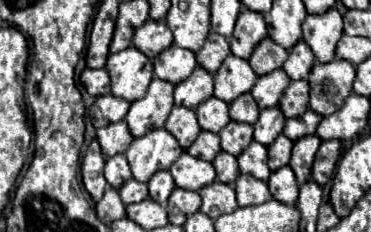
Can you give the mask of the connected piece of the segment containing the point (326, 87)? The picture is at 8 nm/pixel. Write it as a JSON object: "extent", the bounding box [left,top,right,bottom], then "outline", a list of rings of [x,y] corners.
{"extent":[307,60,355,116],"outline":[[[331,60],[327,64],[315,64],[307,82],[311,88],[309,108],[319,112],[321,116],[329,116],[337,112],[345,98],[353,90],[355,80],[355,66],[347,60]]]}

